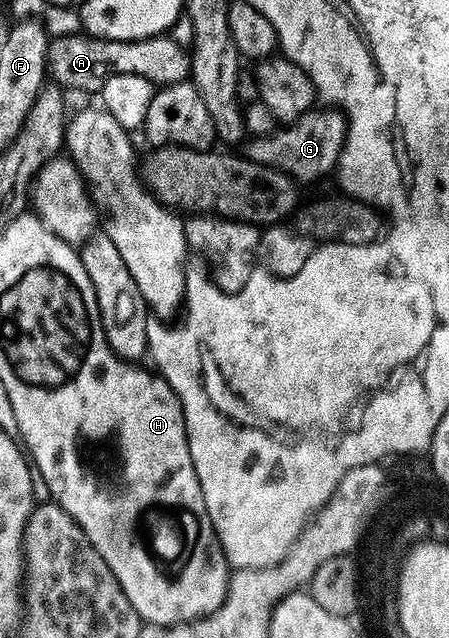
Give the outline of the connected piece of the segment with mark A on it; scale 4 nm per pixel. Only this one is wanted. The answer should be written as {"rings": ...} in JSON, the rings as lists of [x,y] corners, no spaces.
{"rings":[[[74,33],[68,36],[51,38],[46,53],[46,66],[49,78],[65,90],[86,91],[88,93],[101,92],[104,81],[116,73],[135,73],[146,77],[155,86],[166,86],[172,83],[183,82],[191,74],[191,56],[171,36],[154,36],[152,38],[137,39],[136,41],[112,41],[111,39],[96,38],[85,33]]]}

